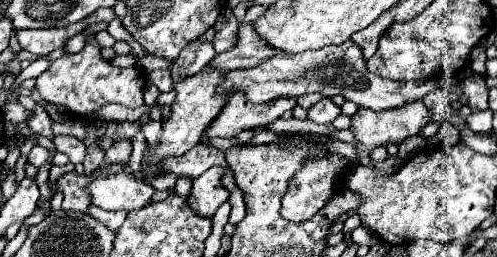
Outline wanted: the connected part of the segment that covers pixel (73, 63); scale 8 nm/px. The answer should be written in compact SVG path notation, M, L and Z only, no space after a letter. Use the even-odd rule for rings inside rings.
M90 36L86 40L86 46L78 54L66 54L52 62L46 72L42 72L36 78L36 88L42 96L42 100L64 106L66 112L72 118L86 120L92 116L98 108L106 104L120 104L126 108L140 108L144 106L144 86L146 86L146 74L140 68L116 68L108 60L100 56L100 46Z

